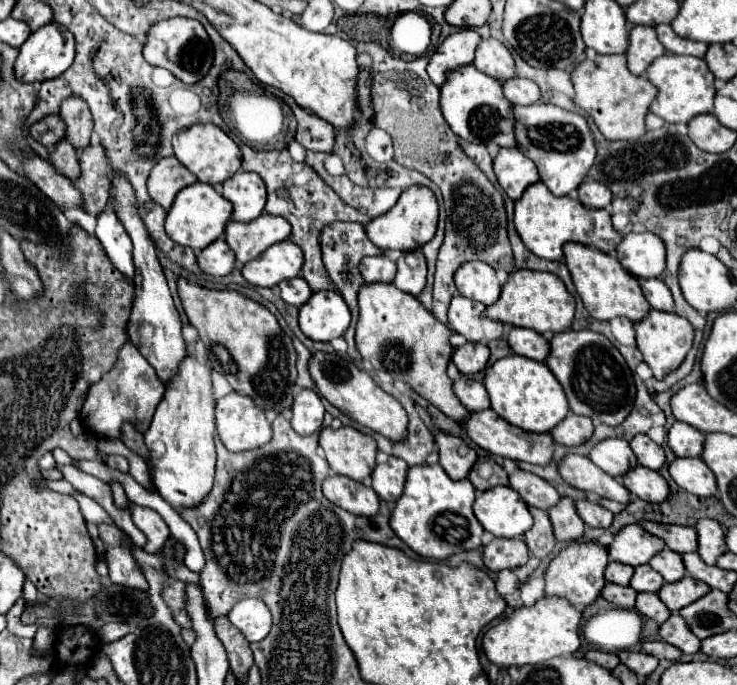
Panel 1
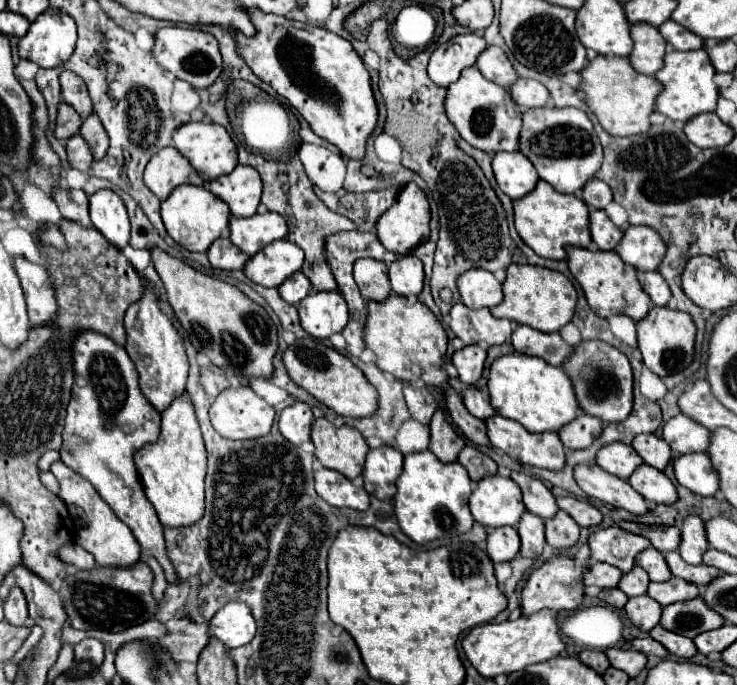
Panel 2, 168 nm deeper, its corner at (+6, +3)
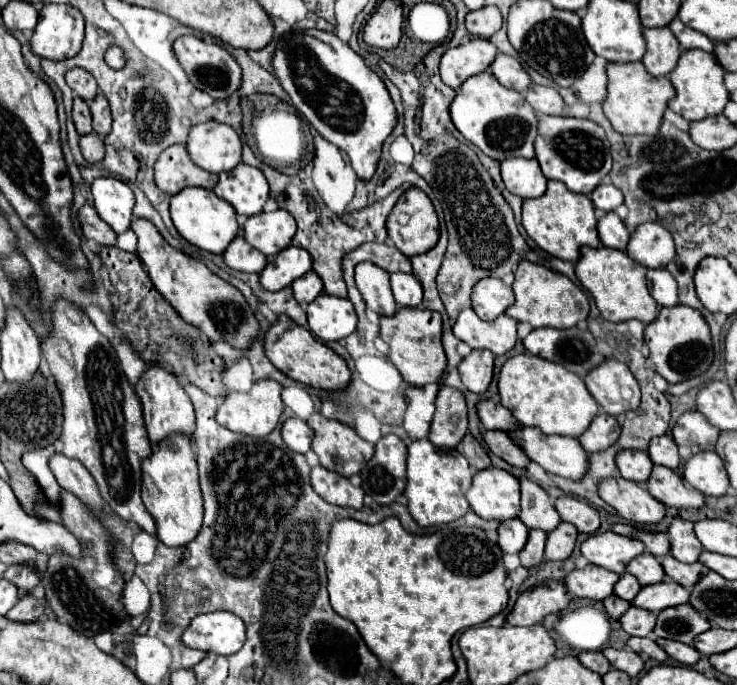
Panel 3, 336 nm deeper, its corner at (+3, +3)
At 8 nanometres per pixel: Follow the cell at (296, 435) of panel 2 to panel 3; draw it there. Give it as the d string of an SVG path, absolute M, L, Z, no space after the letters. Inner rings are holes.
M289 418L283 422L283 442L295 450L305 454L311 448L311 440L313 440L313 432L309 428L309 424L301 418Z

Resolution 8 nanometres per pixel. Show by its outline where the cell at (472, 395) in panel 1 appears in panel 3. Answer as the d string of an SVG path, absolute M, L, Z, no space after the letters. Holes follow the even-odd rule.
M481 400L477 402L477 414L481 424L487 430L513 430L517 426L515 418L511 416L511 412L507 408L503 408L501 404L493 402L493 400Z

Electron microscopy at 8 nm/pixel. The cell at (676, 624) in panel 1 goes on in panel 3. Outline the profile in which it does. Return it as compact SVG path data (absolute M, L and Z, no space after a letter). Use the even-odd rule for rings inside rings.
M657 638L657 644L659 644L671 658L675 658L677 662L687 664L687 666L693 666L693 664L701 658L701 654L699 654L693 646L689 646L689 644L679 644L679 642L675 642L675 640L659 640L659 638Z

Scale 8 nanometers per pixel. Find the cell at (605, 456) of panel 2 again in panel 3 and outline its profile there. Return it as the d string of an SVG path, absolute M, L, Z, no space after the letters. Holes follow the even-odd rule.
M643 450L617 452L615 464L617 464L623 478L633 480L637 484L645 482L649 478L649 474L651 474L651 468L653 468L653 462L651 462L649 454L643 452Z

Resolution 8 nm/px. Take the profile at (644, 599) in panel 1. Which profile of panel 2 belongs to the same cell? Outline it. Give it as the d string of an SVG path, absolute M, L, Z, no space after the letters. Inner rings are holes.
M644 594L644 596L630 598L624 606L624 612L634 626L638 626L642 632L650 632L660 622L662 606Z

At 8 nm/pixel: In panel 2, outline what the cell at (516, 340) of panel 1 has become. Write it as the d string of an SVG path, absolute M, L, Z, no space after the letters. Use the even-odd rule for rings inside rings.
M518 326L512 332L512 346L516 352L546 358L552 366L562 366L574 354L574 346L566 344L558 332L544 334L530 326Z

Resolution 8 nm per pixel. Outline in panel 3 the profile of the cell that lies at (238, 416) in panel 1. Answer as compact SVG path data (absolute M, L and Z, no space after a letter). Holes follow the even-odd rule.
M261 380L253 384L253 390L243 392L243 394L227 394L221 402L221 406L217 408L217 422L237 434L247 434L247 436L257 436L263 438L269 432L273 432L273 428L279 424L281 412L283 412L283 402L281 402L281 384L277 384L275 380Z

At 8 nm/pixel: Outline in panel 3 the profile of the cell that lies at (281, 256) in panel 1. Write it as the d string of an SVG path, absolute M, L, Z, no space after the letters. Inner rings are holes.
M287 246L277 256L269 258L267 266L259 274L259 282L267 290L281 290L285 286L291 286L293 280L309 272L311 268L311 256L307 250L297 246Z

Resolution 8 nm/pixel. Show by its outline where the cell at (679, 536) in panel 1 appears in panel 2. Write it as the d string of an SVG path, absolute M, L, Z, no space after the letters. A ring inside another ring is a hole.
M618 522L618 526L622 530L648 538L650 544L662 554L676 550L678 542L680 542L680 532L676 526L644 526L644 524L636 524L636 522Z

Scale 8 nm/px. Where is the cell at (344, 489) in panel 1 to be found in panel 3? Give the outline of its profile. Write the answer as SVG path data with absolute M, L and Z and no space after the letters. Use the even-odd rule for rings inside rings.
M319 464L311 470L311 486L329 504L349 506L355 510L363 508L363 490L355 488L345 476L339 476L337 472L331 472Z

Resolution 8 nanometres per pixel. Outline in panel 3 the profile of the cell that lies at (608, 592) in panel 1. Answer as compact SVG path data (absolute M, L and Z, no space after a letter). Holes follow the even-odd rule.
M607 596L605 600L603 600L603 604L605 604L605 610L607 610L607 614L611 616L611 618L615 618L615 620L619 620L623 614L625 614L625 610L631 606L627 600L623 600L623 598L619 598L619 596Z

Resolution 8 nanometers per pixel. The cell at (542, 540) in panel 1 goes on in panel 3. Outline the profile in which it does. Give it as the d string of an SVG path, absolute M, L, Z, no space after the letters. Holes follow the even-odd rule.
M531 528L531 530L529 530L529 540L527 540L525 548L519 552L521 564L523 564L525 568L533 568L533 566L539 566L539 564L543 562L545 538L547 538L545 532L539 532L537 528Z

